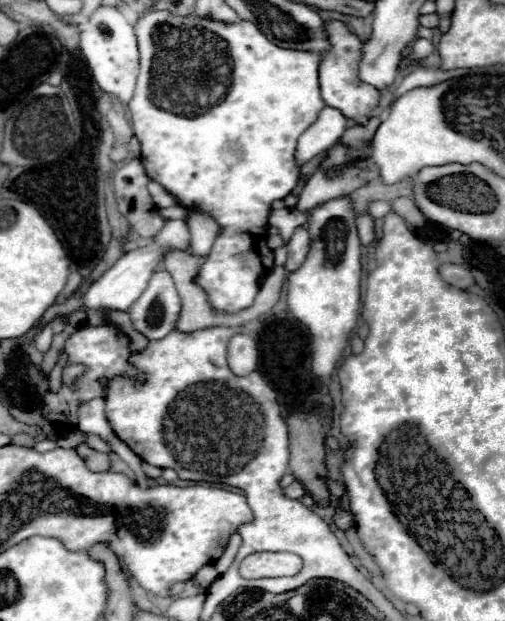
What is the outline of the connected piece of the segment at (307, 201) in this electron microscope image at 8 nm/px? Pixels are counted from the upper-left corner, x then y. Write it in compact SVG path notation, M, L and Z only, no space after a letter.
M357 167L347 169L343 175L335 177L335 179L327 179L323 175L323 171L315 171L313 177L309 177L309 181L305 183L303 191L297 195L297 205L295 209L299 211L307 211L319 203L325 203L329 199L341 197L351 193L353 189L361 187L367 181L369 173L367 171L359 171Z

